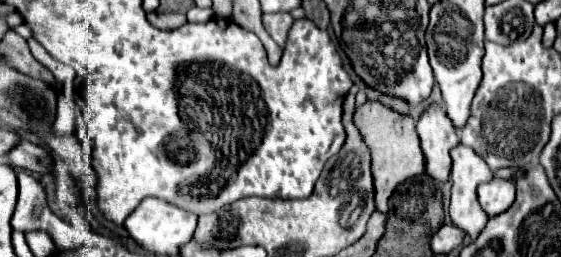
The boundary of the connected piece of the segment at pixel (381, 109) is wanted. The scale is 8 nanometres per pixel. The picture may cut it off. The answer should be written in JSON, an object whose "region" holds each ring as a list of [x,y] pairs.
{"region":[[[370,100],[356,108],[354,116],[356,126],[360,128],[370,152],[372,152],[372,174],[376,188],[376,208],[386,212],[386,200],[390,192],[402,184],[402,180],[410,180],[410,176],[418,176],[424,170],[424,158],[420,140],[416,134],[416,120],[410,114],[398,114],[392,108],[384,106],[378,100]]]}

